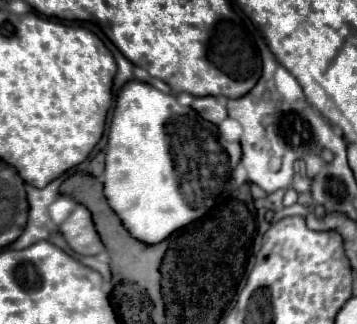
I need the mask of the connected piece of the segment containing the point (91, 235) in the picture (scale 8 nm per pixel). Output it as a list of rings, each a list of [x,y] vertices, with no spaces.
[[[77,206],[71,216],[59,226],[59,230],[63,232],[67,244],[77,252],[77,254],[85,254],[85,256],[93,256],[93,254],[99,254],[105,250],[97,230],[95,230],[95,224],[93,224],[93,218],[91,218],[91,212],[85,208],[85,206]]]

